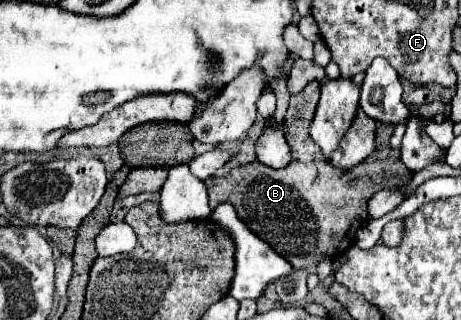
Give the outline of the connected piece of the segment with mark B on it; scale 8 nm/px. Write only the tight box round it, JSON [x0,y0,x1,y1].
[205,81,411,273]

